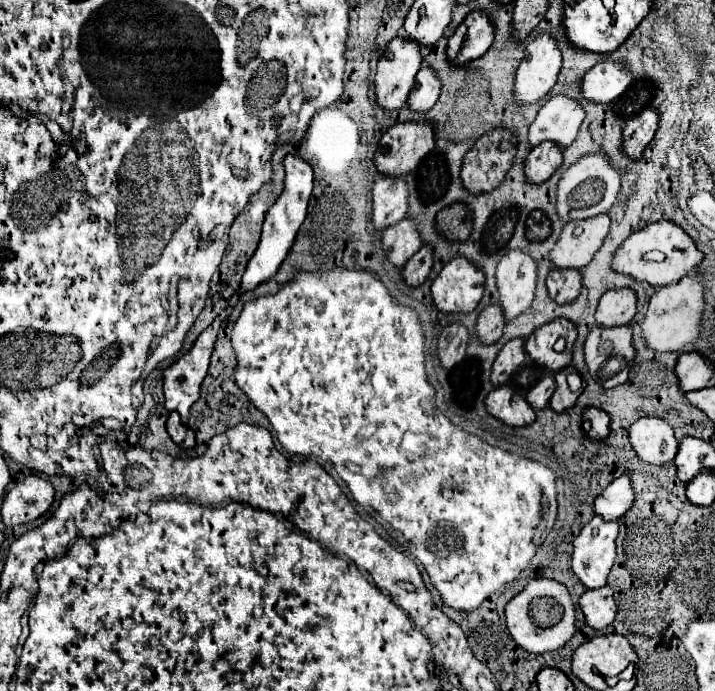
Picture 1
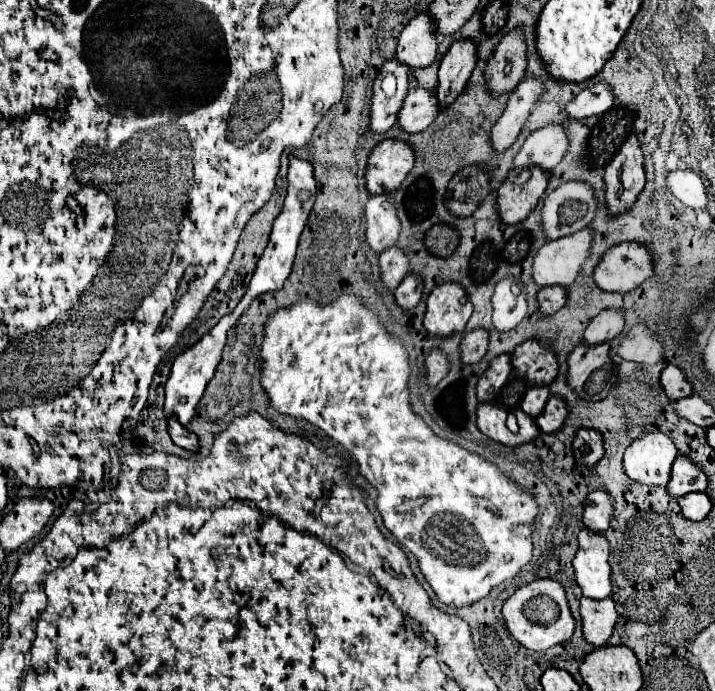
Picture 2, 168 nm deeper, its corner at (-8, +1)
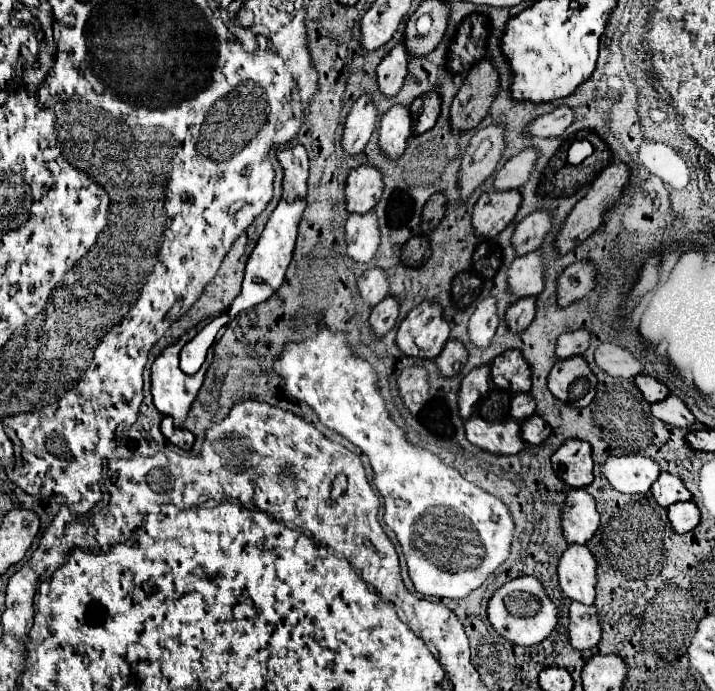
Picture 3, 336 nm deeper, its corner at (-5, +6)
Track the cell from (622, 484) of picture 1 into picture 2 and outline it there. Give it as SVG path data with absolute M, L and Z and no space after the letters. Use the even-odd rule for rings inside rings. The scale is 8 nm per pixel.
M592 490L586 496L584 512L582 512L582 522L590 532L604 532L610 526L612 518L612 500L606 492L602 490Z

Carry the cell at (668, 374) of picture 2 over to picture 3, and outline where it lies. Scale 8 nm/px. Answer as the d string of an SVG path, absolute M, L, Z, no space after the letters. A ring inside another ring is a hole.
M637 375L635 377L635 383L637 383L637 387L641 389L641 393L643 393L643 397L649 401L649 403L659 403L659 401L663 401L667 395L669 395L669 387L665 385L665 383L661 383L661 381L657 381L655 377L651 377L651 375Z

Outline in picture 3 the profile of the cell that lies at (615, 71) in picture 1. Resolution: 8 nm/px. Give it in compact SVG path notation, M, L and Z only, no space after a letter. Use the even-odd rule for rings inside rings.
M557 107L555 111L537 117L529 125L529 133L537 137L557 137L563 135L565 129L573 123L575 111L571 107Z

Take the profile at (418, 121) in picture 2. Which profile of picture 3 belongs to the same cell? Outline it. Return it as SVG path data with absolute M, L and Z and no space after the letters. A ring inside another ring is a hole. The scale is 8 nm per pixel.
M393 105L381 119L379 127L381 149L387 153L387 157L397 159L405 151L411 135L413 135L413 117L409 107Z

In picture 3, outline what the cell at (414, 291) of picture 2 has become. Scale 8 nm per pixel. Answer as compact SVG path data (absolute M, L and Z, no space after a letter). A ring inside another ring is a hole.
M387 295L379 305L371 309L371 327L377 335L385 335L393 329L399 315L399 299L395 295Z

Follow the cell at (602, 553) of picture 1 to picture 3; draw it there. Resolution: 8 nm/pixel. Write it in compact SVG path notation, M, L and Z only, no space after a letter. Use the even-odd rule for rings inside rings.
M569 545L559 561L557 575L561 589L569 599L585 605L595 603L597 561L587 545Z

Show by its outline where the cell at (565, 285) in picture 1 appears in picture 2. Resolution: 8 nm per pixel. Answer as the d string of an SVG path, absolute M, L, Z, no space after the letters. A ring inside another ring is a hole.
M562 286L540 288L540 292L538 292L538 312L542 316L558 312L566 302L566 294L564 292L566 292L566 288L562 288Z

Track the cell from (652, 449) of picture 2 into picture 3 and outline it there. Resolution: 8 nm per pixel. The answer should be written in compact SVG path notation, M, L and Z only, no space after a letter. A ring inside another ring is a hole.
M611 455L603 465L603 475L621 493L645 493L661 473L659 461L649 455Z

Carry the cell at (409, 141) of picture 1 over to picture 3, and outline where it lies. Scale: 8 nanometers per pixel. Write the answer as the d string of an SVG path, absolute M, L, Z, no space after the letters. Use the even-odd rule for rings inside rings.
M363 163L357 169L349 173L349 183L347 183L347 209L351 213L365 213L375 207L375 203L383 195L383 173L369 165Z

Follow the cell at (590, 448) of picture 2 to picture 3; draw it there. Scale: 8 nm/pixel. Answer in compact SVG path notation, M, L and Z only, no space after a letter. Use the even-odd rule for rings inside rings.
M581 439L565 441L551 457L555 473L571 487L585 487L593 481L591 445Z

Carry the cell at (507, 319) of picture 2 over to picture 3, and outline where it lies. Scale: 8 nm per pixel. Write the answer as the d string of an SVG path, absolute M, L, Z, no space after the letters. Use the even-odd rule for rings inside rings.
M497 297L483 299L469 321L471 341L477 347L487 347L489 341L493 339L499 323L501 323L501 317L497 315Z

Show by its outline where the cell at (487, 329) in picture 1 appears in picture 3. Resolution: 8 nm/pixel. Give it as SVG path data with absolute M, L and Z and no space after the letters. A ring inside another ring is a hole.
M449 339L435 361L437 361L437 367L439 367L441 375L453 377L467 363L467 357L469 357L469 353L467 353L465 345L461 341L457 341L457 339Z

